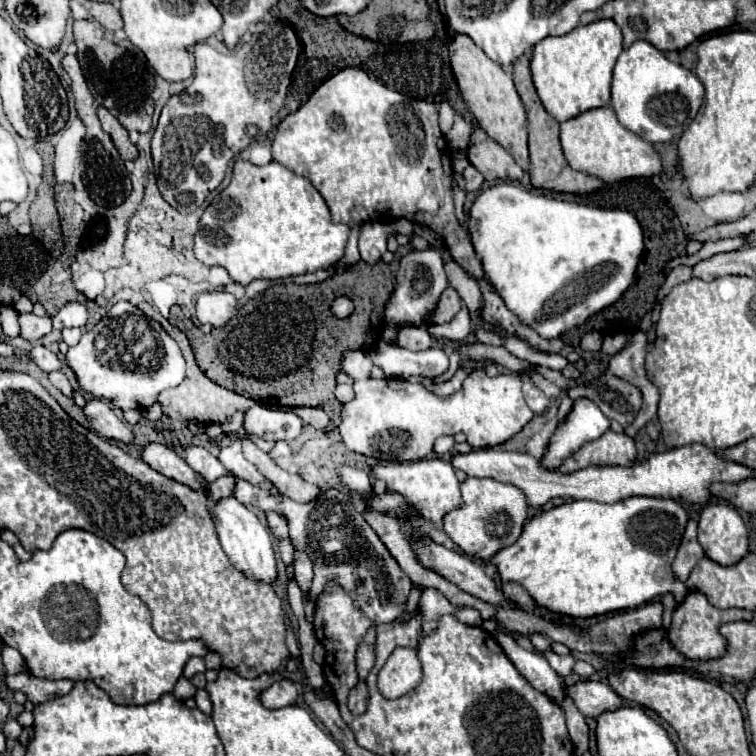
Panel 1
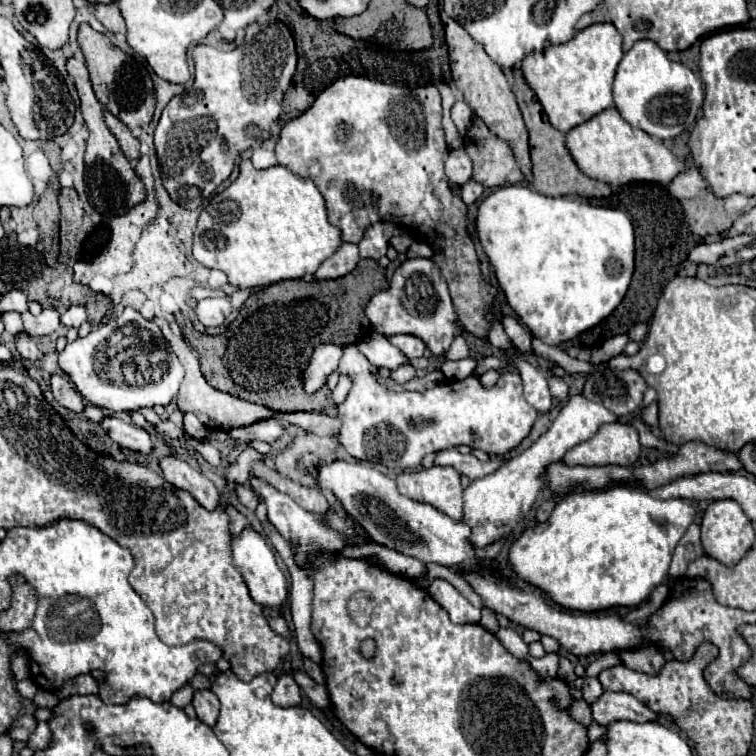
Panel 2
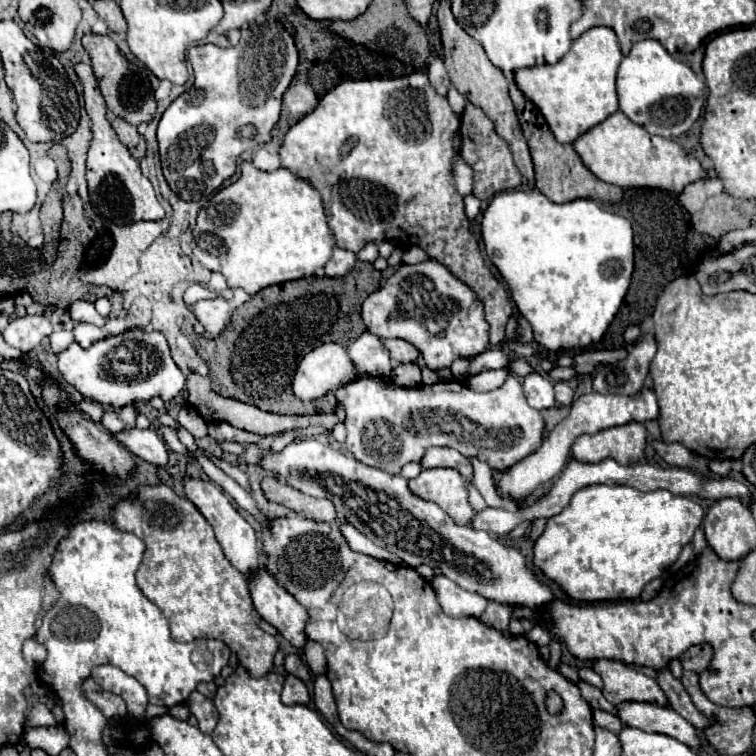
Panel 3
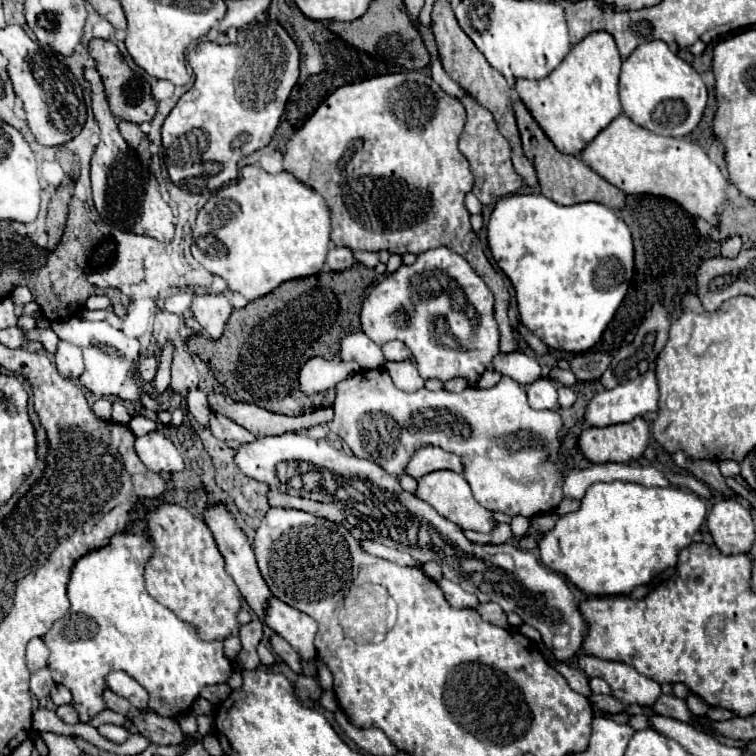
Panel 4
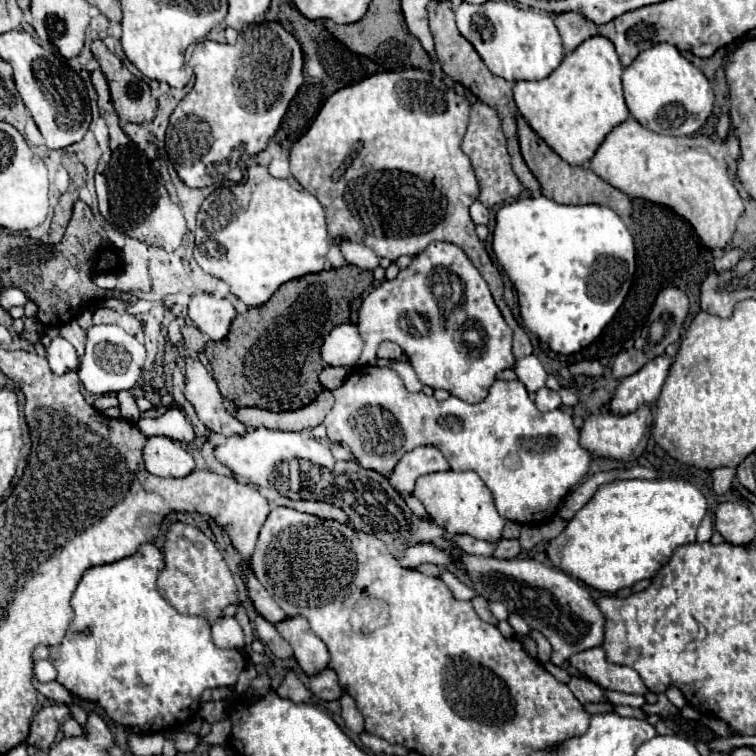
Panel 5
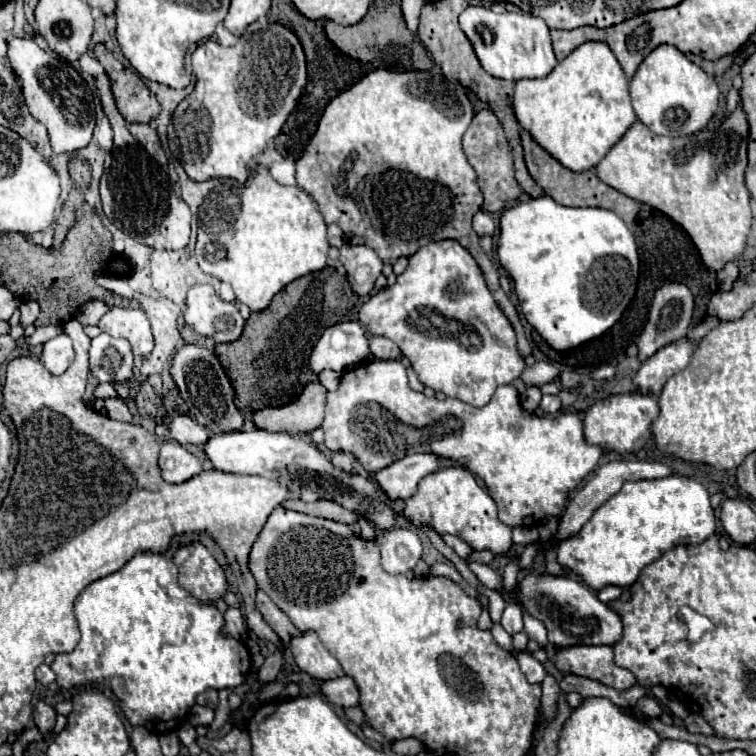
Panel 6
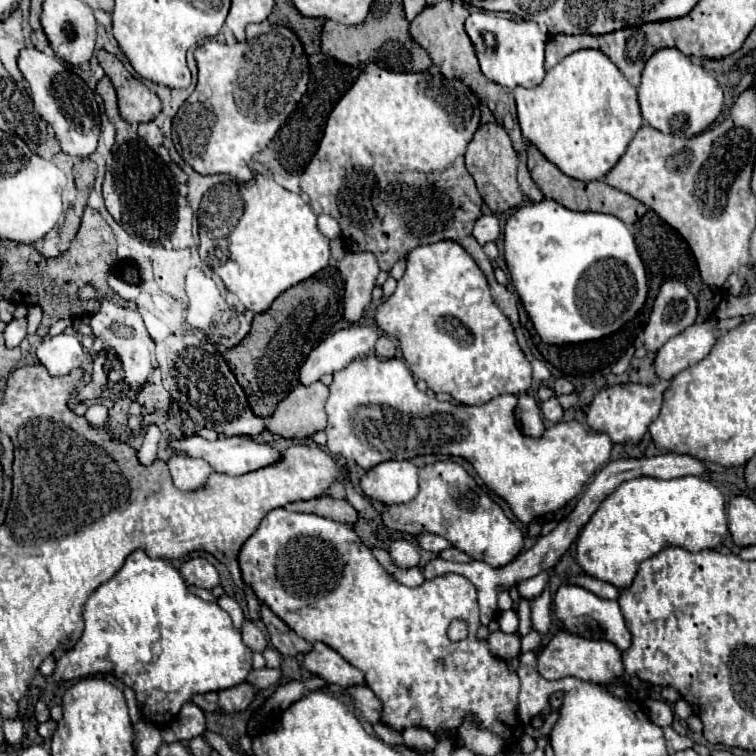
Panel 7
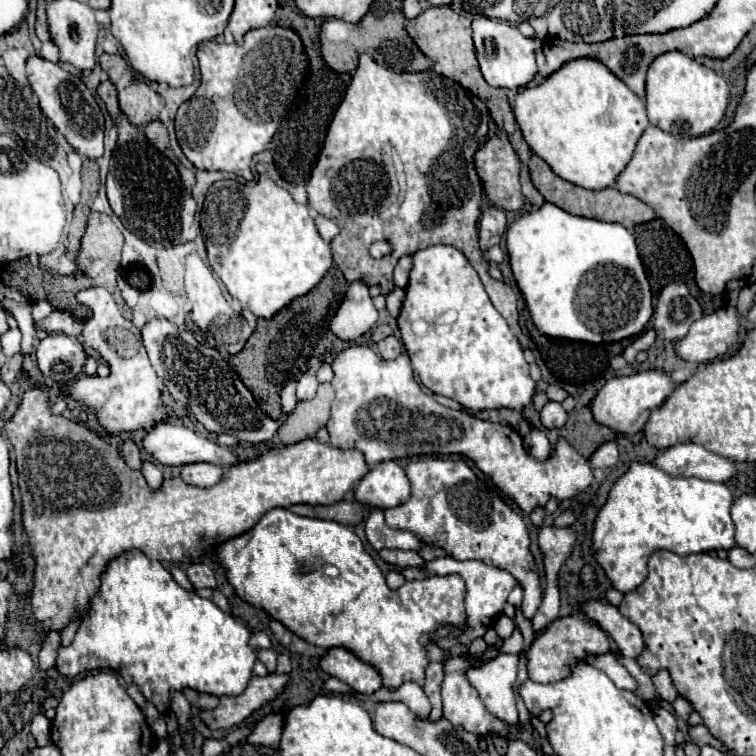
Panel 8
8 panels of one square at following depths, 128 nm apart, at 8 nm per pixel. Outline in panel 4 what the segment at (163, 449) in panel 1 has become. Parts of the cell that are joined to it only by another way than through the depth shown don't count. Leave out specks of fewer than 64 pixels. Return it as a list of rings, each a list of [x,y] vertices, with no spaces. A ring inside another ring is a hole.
[[[214,504],[214,506],[204,508],[204,520],[206,520],[208,528],[214,534],[214,540],[218,544],[218,548],[220,548],[220,554],[226,560],[226,572],[232,576],[232,580],[236,582],[240,594],[246,598],[246,602],[250,604],[250,608],[262,620],[266,604],[268,604],[268,598],[270,598],[270,590],[268,590],[264,578],[262,578],[262,574],[260,574],[260,570],[256,566],[256,558],[254,558],[252,546],[248,542],[248,536],[242,532],[242,528],[236,522],[236,516],[226,508],[226,504]]]

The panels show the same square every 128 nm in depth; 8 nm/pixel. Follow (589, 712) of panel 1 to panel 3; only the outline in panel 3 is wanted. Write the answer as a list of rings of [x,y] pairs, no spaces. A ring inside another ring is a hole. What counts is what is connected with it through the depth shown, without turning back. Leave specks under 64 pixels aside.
[[[622,702],[616,716],[624,726],[640,728],[644,732],[658,732],[684,742],[690,748],[700,746],[700,736],[690,722],[686,722],[670,706],[654,706],[648,702]]]

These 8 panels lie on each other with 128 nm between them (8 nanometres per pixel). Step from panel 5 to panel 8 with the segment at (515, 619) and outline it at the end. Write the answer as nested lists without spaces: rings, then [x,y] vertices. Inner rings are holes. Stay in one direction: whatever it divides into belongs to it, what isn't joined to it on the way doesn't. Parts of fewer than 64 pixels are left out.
[[[502,614],[502,616],[496,620],[494,630],[498,632],[498,636],[500,636],[500,638],[508,638],[508,636],[512,634],[512,630],[514,630],[514,622],[512,622],[506,614]]]

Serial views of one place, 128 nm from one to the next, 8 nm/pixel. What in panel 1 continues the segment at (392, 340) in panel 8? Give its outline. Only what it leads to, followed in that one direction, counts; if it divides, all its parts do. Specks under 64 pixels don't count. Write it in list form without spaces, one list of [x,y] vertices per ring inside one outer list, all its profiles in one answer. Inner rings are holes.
[[[404,326],[398,334],[398,346],[408,350],[428,350],[434,344],[432,336],[422,326]]]

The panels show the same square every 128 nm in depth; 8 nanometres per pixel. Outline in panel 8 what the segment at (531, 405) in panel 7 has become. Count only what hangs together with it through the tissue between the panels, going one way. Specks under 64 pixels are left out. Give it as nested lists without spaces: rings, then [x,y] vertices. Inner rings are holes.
[[[532,428],[530,436],[524,436],[524,444],[526,444],[528,452],[538,460],[546,460],[550,456],[550,442],[548,442],[548,436],[544,430]]]

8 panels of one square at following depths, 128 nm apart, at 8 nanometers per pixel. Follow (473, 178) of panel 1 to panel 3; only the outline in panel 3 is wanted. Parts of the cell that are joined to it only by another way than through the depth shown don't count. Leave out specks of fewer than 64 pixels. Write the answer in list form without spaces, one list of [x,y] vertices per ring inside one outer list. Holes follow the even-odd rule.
[[[474,194],[464,196],[464,206],[466,206],[466,216],[468,216],[470,220],[474,220],[474,218],[480,214],[480,200],[478,200]]]

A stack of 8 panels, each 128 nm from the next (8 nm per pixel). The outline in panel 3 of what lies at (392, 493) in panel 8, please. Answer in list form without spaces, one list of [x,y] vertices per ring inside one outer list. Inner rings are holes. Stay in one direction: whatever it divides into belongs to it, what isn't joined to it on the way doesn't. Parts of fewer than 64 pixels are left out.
[[[428,448],[422,458],[422,468],[454,468],[466,480],[472,478],[472,464],[466,456],[452,448]]]

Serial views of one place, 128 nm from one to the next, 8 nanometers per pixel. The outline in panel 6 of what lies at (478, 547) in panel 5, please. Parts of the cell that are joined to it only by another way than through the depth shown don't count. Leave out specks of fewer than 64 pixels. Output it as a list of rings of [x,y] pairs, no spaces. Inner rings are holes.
[[[446,534],[446,536],[442,536],[442,538],[444,538],[444,542],[446,542],[460,558],[468,558],[468,556],[474,552],[474,550],[472,550],[462,538],[458,538],[458,536],[448,536],[448,534]]]

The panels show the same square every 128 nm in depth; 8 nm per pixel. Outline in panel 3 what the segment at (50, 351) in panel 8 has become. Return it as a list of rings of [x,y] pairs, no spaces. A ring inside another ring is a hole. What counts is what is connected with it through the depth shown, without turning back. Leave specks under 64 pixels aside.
[[[138,328],[126,330],[124,334],[108,340],[98,340],[98,344],[92,344],[90,348],[82,348],[78,342],[72,342],[58,354],[58,370],[82,396],[112,408],[122,408],[134,402],[150,402],[154,396],[160,396],[168,404],[182,392],[186,382],[186,376],[170,356],[166,338],[156,330],[144,332]],[[144,360],[152,366],[152,372],[150,368],[142,368]]]

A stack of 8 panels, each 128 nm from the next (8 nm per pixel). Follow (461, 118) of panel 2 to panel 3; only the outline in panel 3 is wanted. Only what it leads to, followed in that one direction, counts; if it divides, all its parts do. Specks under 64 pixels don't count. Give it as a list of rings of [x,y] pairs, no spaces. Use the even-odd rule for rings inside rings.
[[[454,86],[448,90],[448,102],[450,102],[450,108],[454,110],[454,114],[460,118],[460,114],[464,112],[464,106],[466,106],[466,98]]]

